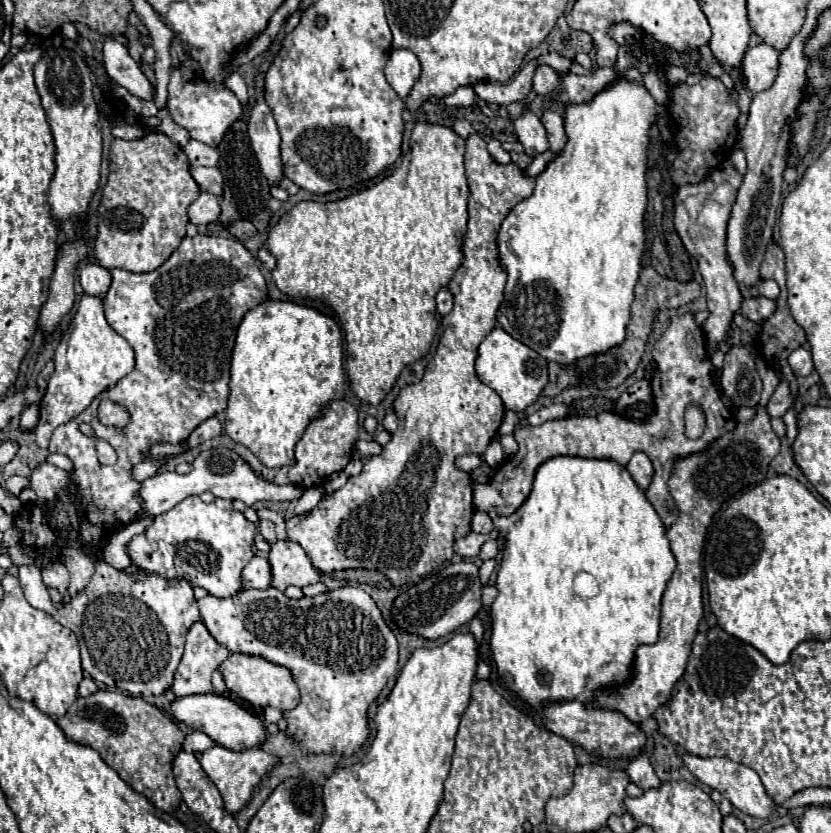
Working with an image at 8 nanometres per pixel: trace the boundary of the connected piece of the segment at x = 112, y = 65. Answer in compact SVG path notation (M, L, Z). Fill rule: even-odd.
M107 39L103 45L103 61L107 75L127 89L131 95L151 101L155 97L153 83L143 75L139 63L129 55L127 47L115 39Z

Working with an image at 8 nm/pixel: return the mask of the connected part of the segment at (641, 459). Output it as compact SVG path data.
M635 453L631 457L631 461L627 463L627 471L631 473L637 487L641 491L647 491L647 487L651 483L651 477L653 477L653 465L651 465L649 457L645 453Z

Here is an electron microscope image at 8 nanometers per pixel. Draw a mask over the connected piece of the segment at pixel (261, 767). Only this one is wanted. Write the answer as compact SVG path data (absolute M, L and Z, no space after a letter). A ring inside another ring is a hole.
M215 745L211 749L207 749L201 755L201 767L203 771L209 775L209 779L213 781L213 785L219 789L223 801L225 801L225 811L229 815L237 815L253 797L257 785L261 783L263 775L279 763L279 757L265 753L259 747L251 747L251 749L243 749L243 751L233 751L221 745Z

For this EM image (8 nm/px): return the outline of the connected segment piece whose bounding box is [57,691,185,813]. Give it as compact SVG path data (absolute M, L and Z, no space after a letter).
M97 691L91 697L77 697L67 715L57 719L57 725L69 741L95 749L131 789L145 795L157 809L171 813L179 807L181 793L175 785L171 763L183 749L185 733L155 705L131 695Z

